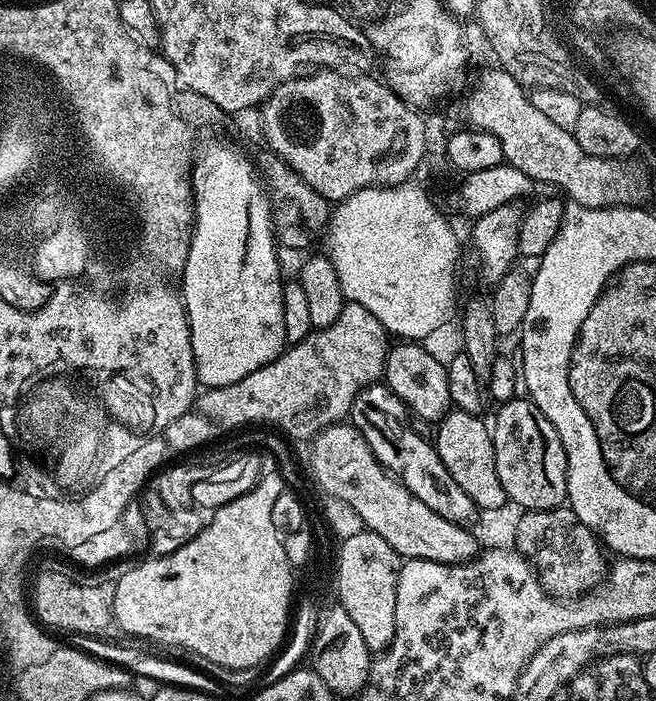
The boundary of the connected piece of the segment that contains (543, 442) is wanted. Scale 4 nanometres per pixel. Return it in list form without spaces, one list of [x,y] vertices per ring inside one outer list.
[[[513,398],[505,400],[497,408],[500,409],[496,412],[496,421],[491,421],[490,424],[492,441],[494,442],[494,466],[498,466],[498,482],[502,482],[502,490],[506,490],[509,501],[513,505],[516,503],[517,509],[529,512],[561,507],[568,499],[568,459],[566,458],[566,450],[562,446],[562,438],[558,438],[558,430],[554,430],[554,426],[550,426],[550,418],[546,418],[546,414],[542,414],[542,410],[538,410],[538,406],[532,403],[531,399]]]

